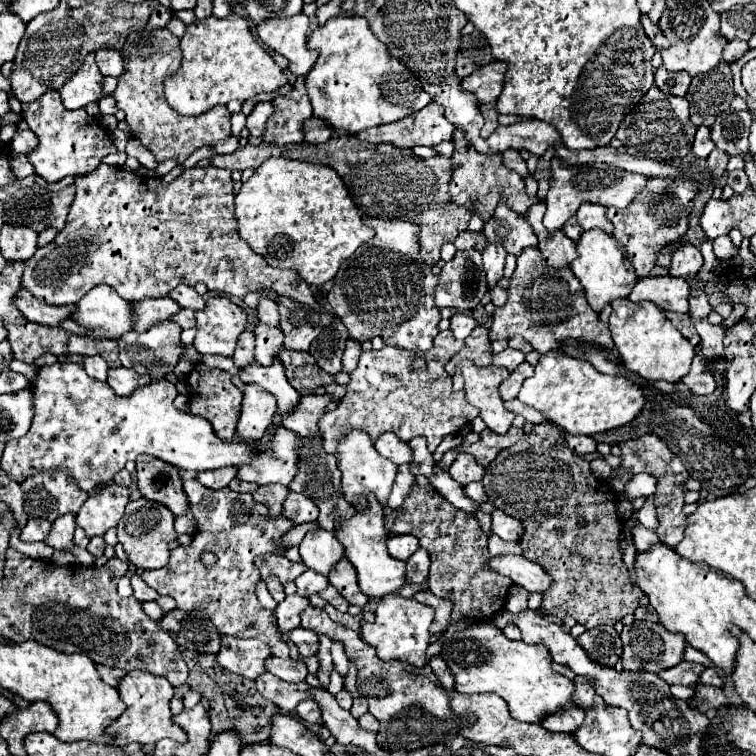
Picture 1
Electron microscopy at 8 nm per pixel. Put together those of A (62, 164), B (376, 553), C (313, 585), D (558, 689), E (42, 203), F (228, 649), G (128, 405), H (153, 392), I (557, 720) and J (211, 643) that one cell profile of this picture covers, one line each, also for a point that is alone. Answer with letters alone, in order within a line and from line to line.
A
B
C
D
E
F
G H
I
J

